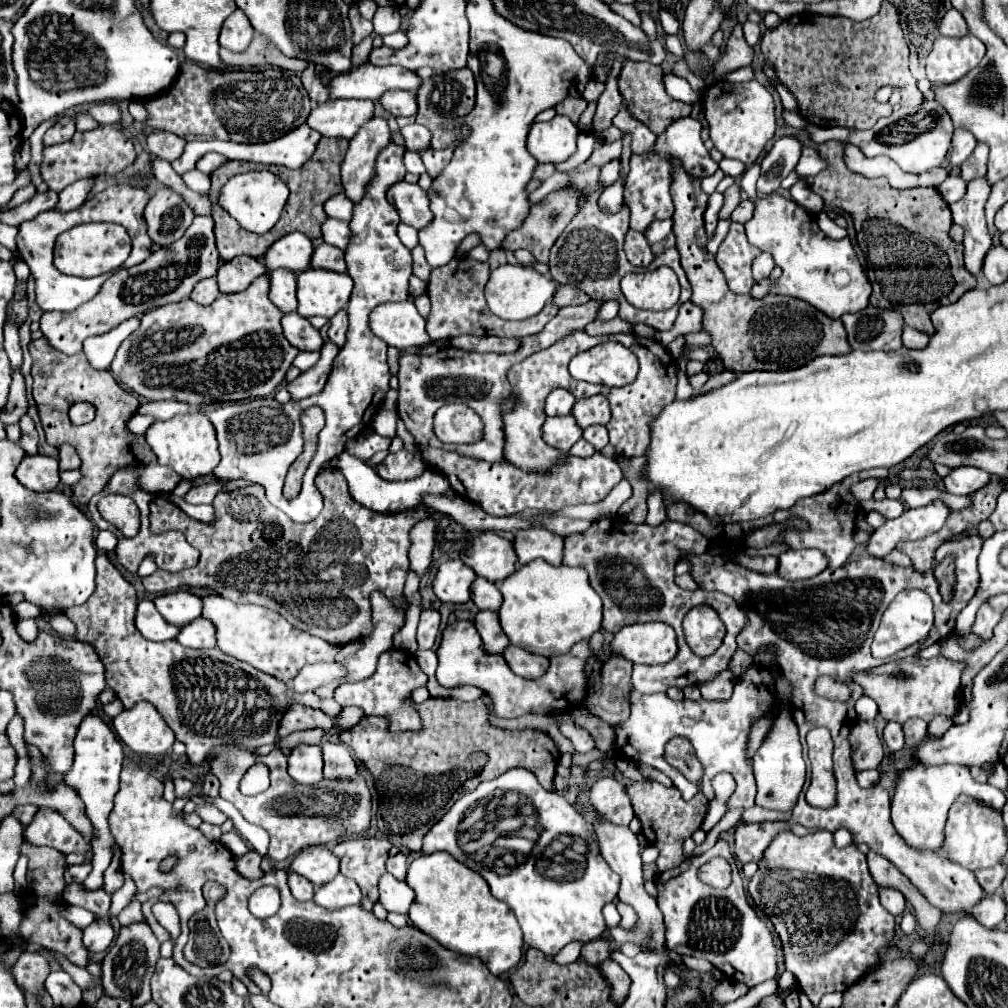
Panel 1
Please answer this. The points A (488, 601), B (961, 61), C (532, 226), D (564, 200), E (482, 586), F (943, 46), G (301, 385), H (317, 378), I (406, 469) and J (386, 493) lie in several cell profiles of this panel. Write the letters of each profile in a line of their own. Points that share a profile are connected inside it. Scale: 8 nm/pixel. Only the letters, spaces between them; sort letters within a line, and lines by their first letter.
A E
B F
C D
G H
I
J

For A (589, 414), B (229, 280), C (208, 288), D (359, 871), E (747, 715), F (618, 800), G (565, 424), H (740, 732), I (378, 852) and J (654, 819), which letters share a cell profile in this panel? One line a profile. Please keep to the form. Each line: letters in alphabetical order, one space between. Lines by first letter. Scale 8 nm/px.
A
B
C
D I
E H
F
G
J

